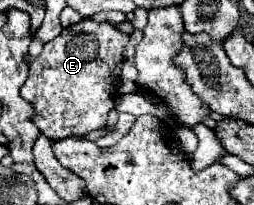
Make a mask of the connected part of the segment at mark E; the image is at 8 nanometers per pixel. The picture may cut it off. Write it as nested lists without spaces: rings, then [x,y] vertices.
[[[83,18],[75,26],[65,28],[57,38],[43,46],[41,56],[29,56],[29,78],[21,86],[21,96],[33,106],[33,122],[37,128],[51,140],[61,140],[69,136],[81,136],[91,130],[99,130],[105,126],[107,114],[115,104],[117,86],[115,80],[121,76],[123,66],[123,48],[129,42],[129,36],[119,32],[113,24],[95,22],[91,18]]]

